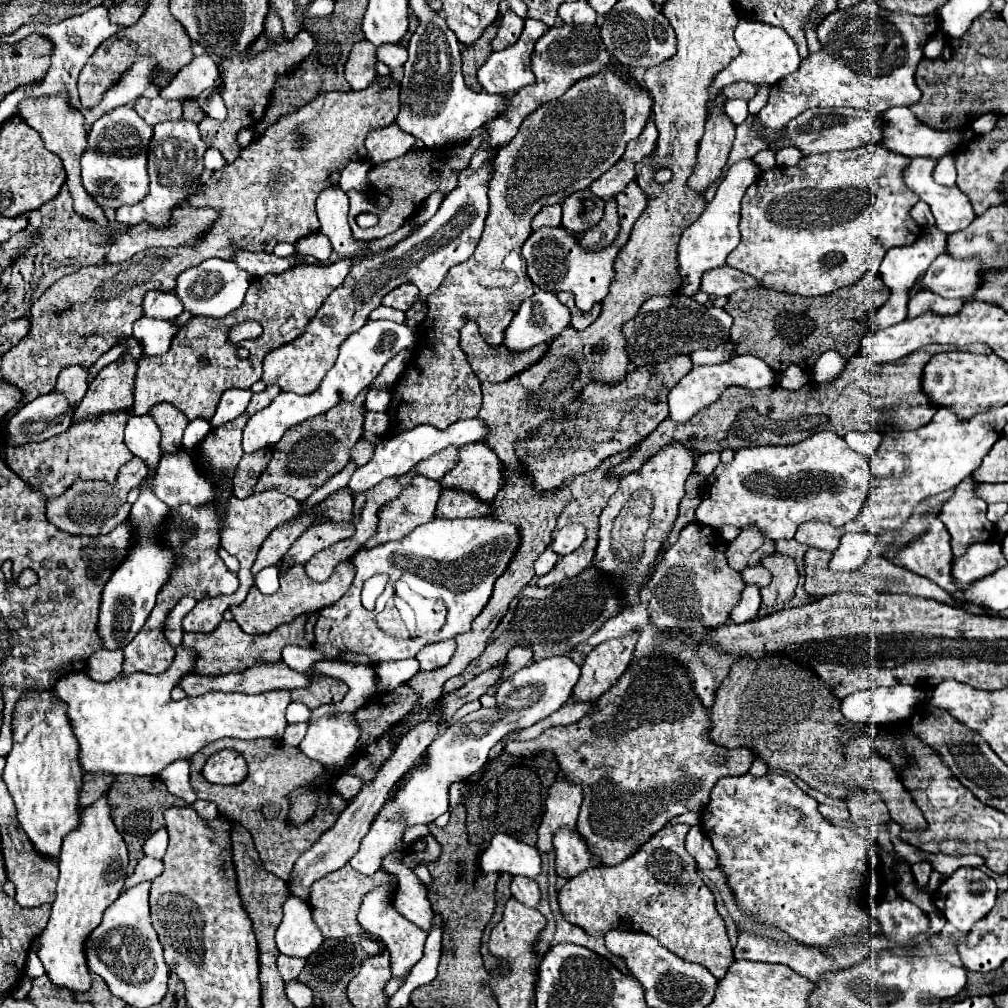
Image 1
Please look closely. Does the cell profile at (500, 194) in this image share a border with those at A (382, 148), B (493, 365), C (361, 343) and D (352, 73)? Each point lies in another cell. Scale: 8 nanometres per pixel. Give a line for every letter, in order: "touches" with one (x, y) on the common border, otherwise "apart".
A: apart
B: touches (465, 352)
C: touches (416, 340)
D: apart

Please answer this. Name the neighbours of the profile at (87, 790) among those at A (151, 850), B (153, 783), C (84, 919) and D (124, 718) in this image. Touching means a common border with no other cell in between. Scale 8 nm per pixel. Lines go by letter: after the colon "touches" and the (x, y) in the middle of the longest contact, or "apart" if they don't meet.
A: apart
B: touches (111, 784)
C: touches (92, 802)
D: touches (98, 773)

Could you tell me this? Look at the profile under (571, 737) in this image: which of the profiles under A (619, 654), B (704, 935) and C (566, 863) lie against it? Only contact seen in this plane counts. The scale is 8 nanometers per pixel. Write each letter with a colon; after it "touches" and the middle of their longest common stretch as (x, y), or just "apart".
A: touches (614, 684)
B: touches (635, 851)
C: touches (587, 847)

